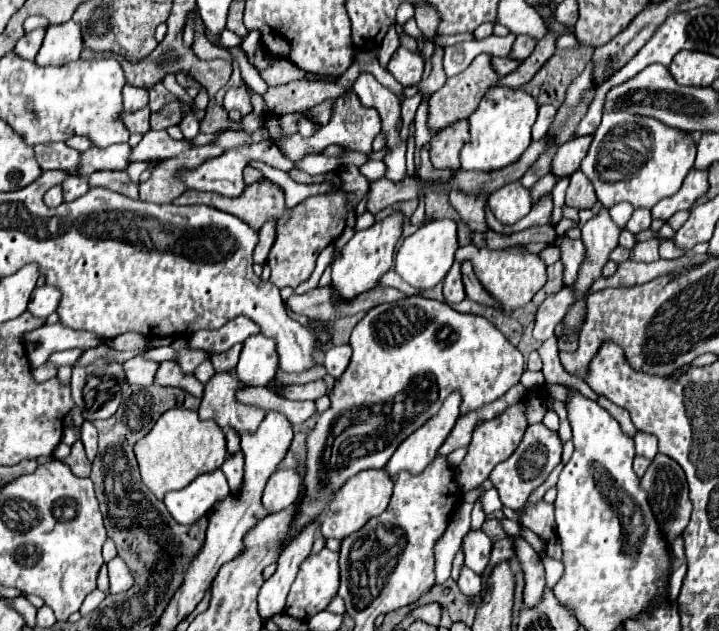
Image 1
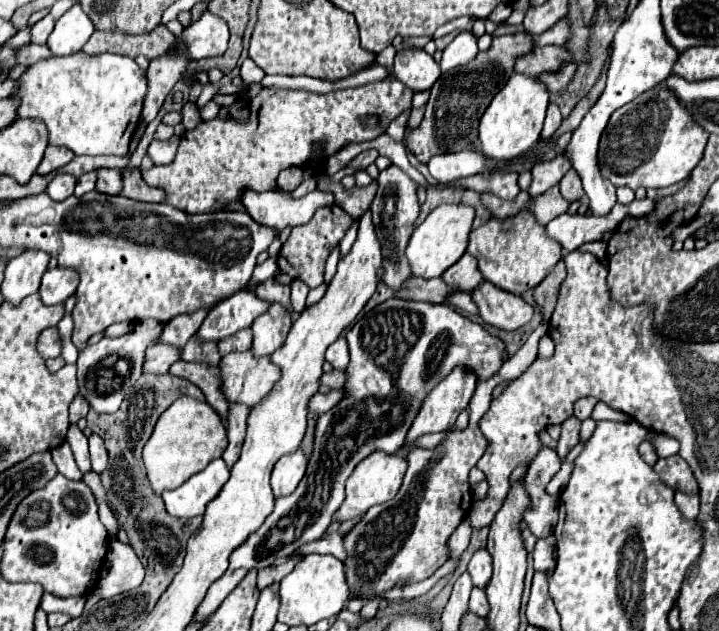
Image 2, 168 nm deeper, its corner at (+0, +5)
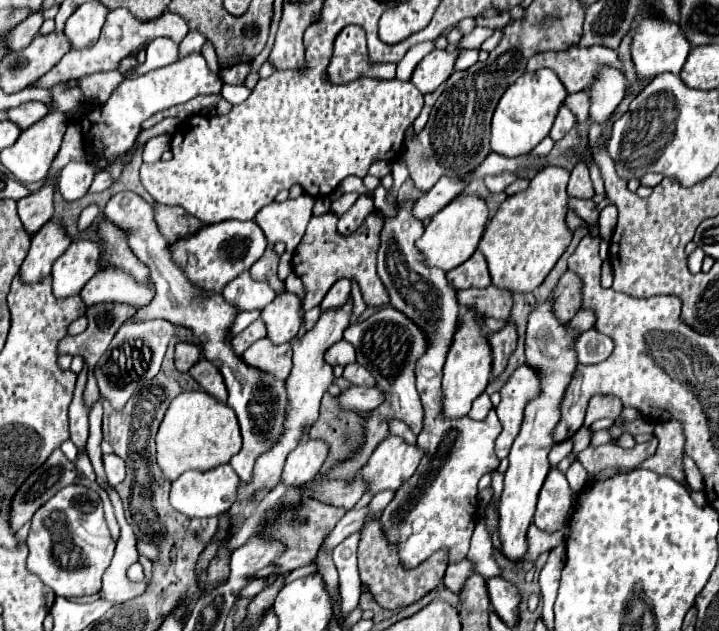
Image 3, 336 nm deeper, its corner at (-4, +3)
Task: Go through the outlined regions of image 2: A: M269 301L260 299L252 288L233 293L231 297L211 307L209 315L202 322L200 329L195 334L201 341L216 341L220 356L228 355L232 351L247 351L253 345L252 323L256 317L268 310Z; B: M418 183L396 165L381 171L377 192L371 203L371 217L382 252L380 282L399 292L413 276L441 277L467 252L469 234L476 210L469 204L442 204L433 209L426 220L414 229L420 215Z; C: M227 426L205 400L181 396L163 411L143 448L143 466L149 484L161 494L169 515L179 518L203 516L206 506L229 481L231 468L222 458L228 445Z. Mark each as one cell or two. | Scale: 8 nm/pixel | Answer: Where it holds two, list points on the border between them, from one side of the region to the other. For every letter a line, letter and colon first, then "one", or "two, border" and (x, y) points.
A: two, border (250, 328), (242, 328), (228, 336), (224, 336), (217, 342)
B: two, border (415, 229), (409, 236), (404, 251), (413, 275)
C: two, border (220, 458), (214, 458), (203, 469), (192, 474), (177, 486), (165, 489), (160, 493)

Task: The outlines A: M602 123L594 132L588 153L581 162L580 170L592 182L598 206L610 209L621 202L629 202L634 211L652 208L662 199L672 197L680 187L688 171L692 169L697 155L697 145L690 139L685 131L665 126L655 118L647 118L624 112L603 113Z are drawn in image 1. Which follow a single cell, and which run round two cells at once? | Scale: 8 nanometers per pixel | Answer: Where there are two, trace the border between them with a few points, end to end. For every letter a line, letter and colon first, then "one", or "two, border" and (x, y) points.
A: one

